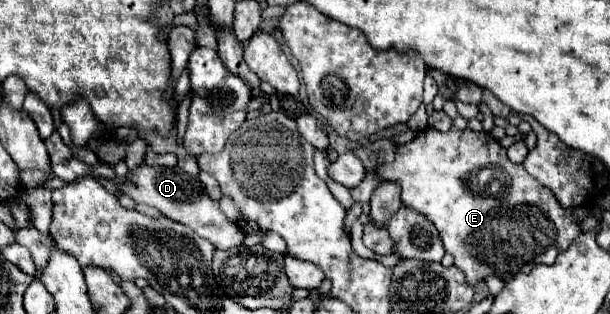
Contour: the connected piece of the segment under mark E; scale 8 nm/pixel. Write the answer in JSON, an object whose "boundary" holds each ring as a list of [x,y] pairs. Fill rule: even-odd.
{"boundary":[[[456,126],[448,132],[426,128],[412,142],[398,146],[396,160],[380,166],[378,174],[382,180],[396,180],[402,186],[404,206],[430,216],[442,236],[446,252],[454,256],[454,266],[466,274],[470,284],[482,282],[488,274],[510,280],[516,274],[530,272],[536,264],[552,264],[550,250],[564,252],[582,232],[574,210],[562,208],[556,196],[532,178],[522,164],[512,164],[506,156],[506,148],[486,132],[472,132],[470,128],[458,130]]]}

